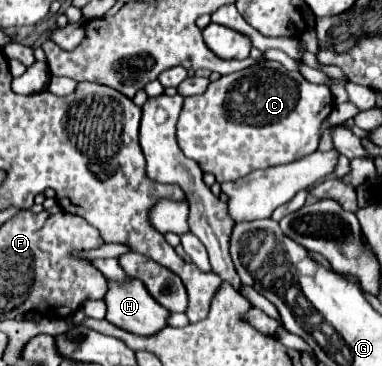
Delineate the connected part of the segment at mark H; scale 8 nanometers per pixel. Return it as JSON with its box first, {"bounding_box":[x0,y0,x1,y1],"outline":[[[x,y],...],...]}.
{"bounding_box":[104,280,168,336],"outline":[[[140,280],[128,284],[108,284],[110,288],[104,296],[108,322],[136,336],[150,336],[168,328],[168,310],[148,294]]]}

